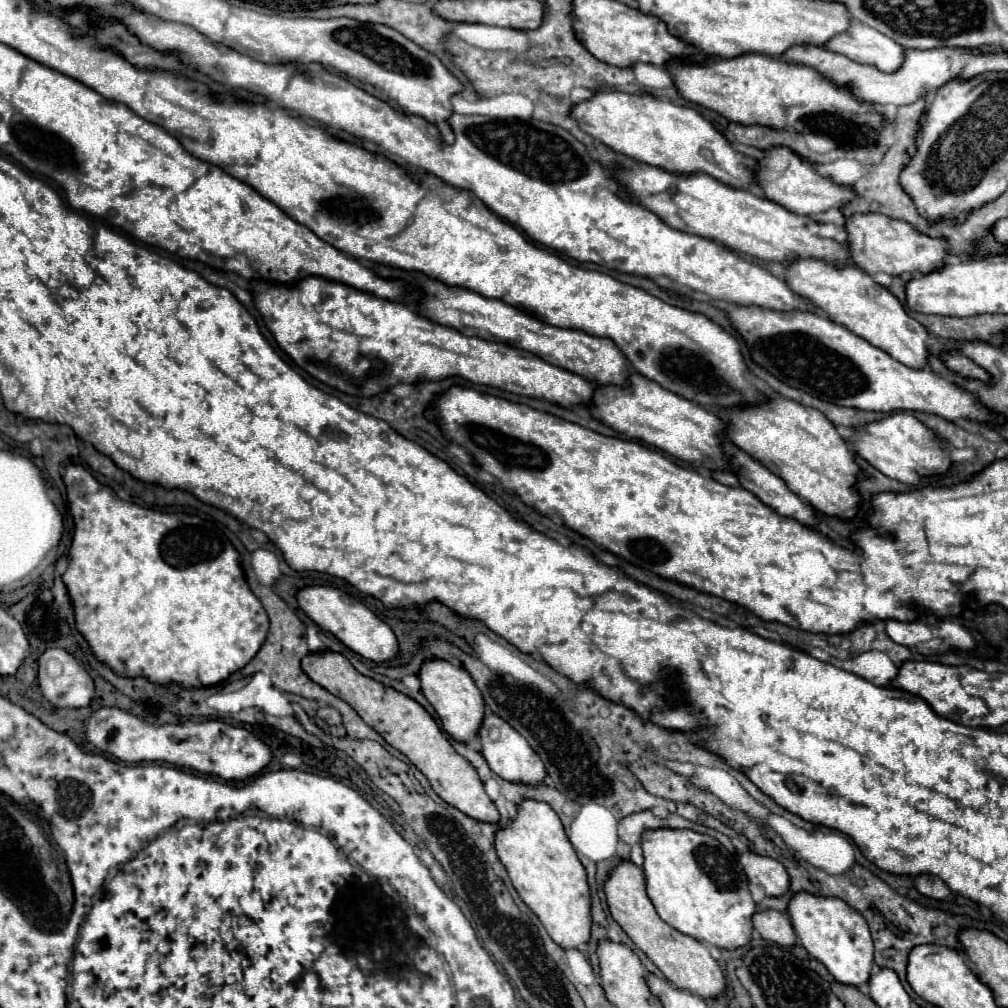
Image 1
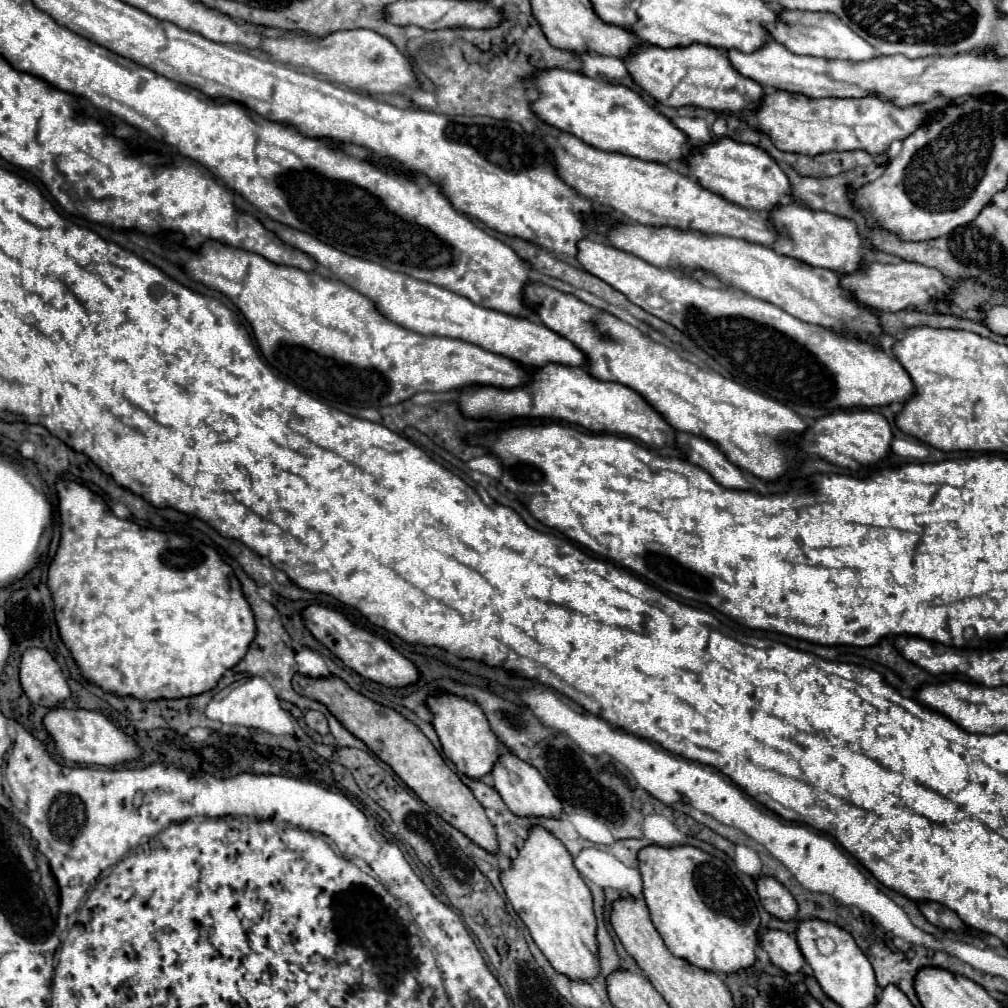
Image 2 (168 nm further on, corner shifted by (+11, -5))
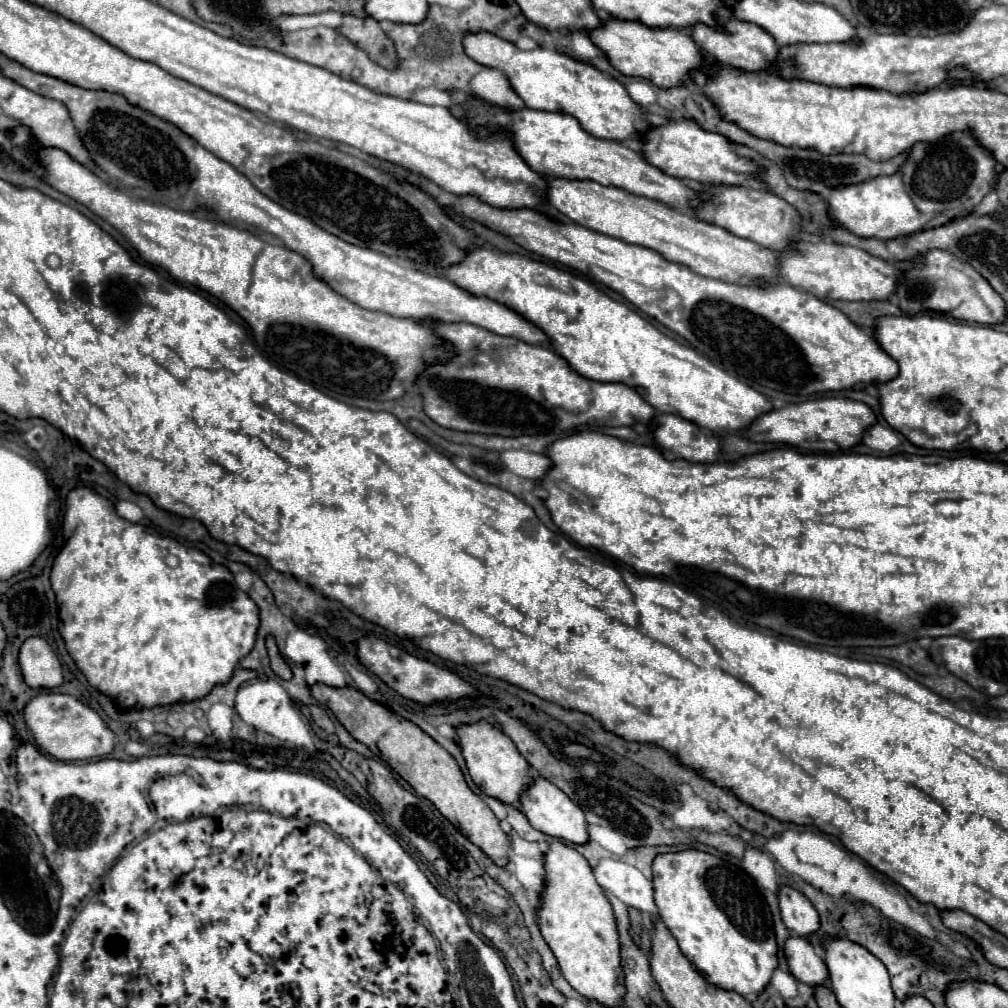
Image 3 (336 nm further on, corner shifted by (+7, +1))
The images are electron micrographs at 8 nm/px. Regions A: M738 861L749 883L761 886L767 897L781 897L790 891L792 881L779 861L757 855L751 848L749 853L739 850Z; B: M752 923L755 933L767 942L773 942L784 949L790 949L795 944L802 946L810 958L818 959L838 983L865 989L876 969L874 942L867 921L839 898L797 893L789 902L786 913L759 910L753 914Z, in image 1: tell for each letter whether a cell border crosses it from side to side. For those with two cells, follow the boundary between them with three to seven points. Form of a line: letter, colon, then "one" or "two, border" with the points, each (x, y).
A: one
B: two, border (785, 913), (790, 919), (798, 943)

